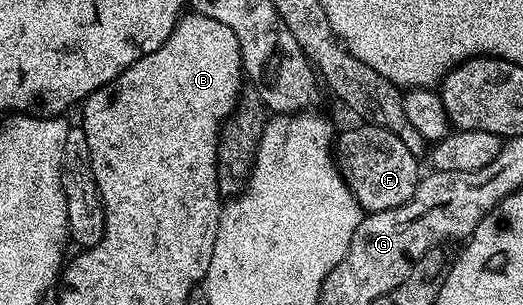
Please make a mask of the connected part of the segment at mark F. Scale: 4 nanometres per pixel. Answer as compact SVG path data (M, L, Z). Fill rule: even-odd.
M361 125L361 128L353 127L350 131L345 131L336 136L335 139L335 162L341 168L341 176L345 178L345 184L351 189L351 193L357 199L357 204L361 206L362 212L382 211L383 209L395 209L399 205L406 203L415 193L419 182L419 174L417 175L418 156L411 153L411 149L407 149L407 145L403 145L403 141L399 141L399 137L395 137L395 133L391 133L385 127L380 125Z

